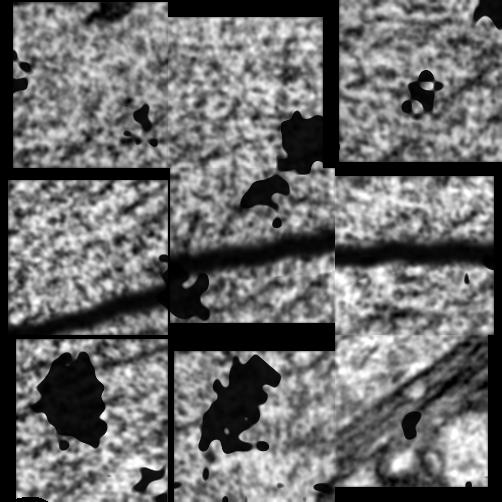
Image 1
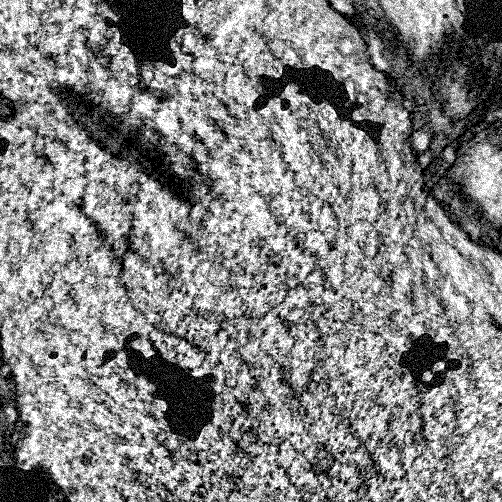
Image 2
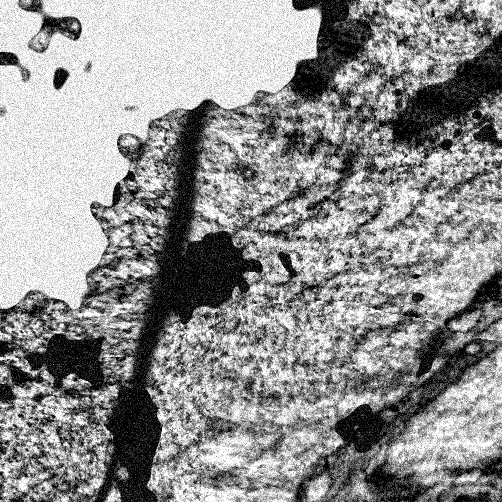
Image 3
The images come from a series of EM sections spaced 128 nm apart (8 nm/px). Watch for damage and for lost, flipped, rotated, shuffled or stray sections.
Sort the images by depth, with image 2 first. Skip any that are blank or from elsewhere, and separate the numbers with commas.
2, 3, 1

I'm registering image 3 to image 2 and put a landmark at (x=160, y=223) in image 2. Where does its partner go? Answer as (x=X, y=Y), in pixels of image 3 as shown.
(x=210, y=139)

